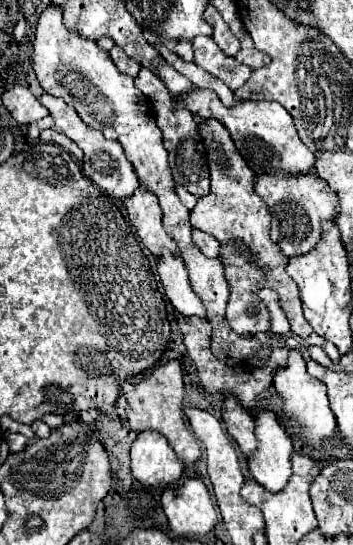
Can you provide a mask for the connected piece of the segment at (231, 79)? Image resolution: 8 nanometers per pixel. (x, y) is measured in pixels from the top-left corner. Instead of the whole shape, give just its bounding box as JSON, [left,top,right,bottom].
[193,36,253,92]

